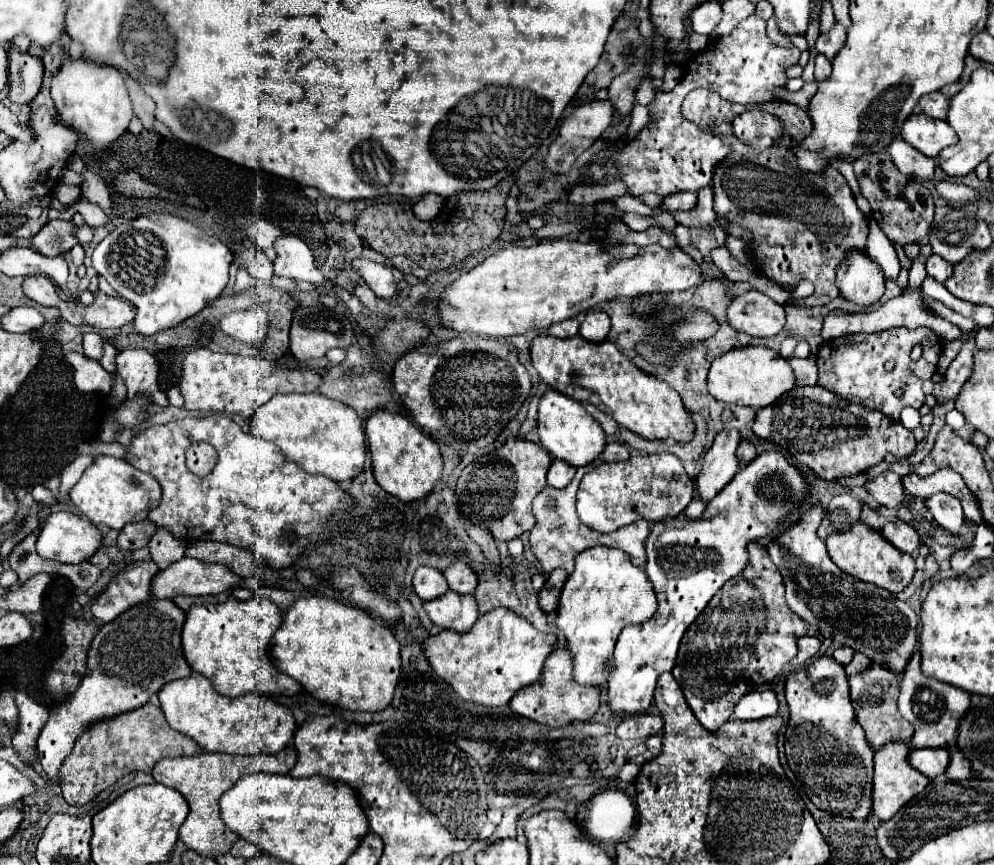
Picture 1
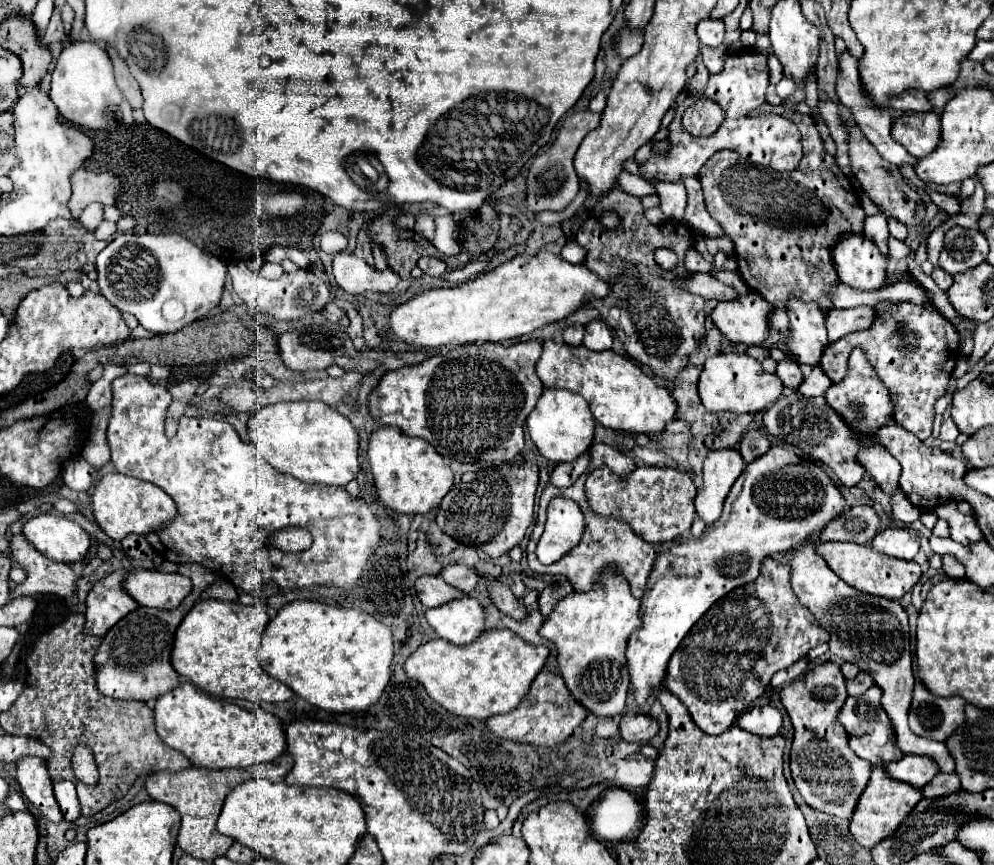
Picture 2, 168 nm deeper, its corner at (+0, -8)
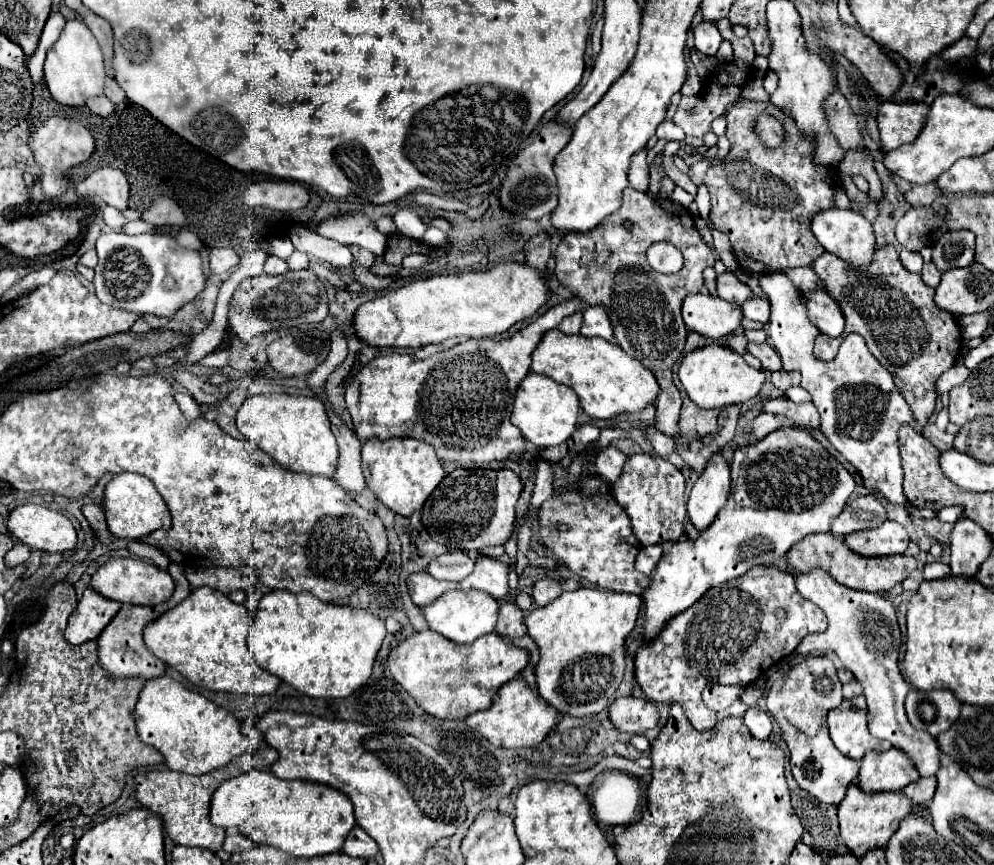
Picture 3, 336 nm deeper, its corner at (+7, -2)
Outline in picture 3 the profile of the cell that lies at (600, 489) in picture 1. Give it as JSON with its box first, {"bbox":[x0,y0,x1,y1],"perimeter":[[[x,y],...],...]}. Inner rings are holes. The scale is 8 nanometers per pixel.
{"bbox":[613,454,685,546],"perimeter":[[[635,454],[629,456],[621,476],[613,486],[615,500],[627,512],[631,520],[631,528],[641,542],[641,546],[649,544],[665,544],[675,542],[683,534],[685,512],[685,478],[683,472],[659,456]]]}

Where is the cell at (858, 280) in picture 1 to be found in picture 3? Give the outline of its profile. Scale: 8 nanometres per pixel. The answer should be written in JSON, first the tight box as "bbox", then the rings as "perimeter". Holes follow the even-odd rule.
{"bbox":[811,208,875,268],"perimeter":[[[829,208],[819,212],[813,222],[811,222],[811,230],[815,234],[815,238],[819,240],[819,244],[839,256],[849,268],[861,268],[867,266],[873,256],[875,256],[875,234],[873,234],[873,226],[855,210],[841,210],[841,208]]]}

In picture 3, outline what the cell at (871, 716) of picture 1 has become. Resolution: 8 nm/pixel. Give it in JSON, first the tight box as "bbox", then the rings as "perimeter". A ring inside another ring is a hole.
{"bbox":[827,694,879,760],"perimeter":[[[859,694],[851,700],[843,700],[827,716],[829,734],[839,752],[853,760],[861,760],[867,750],[879,750],[879,740],[871,736],[867,728],[867,704]]]}

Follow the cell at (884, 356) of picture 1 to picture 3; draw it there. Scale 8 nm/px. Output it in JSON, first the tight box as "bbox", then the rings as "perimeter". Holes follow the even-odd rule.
{"bbox":[813,244,963,428],"perimeter":[[[891,244],[877,248],[875,258],[867,268],[847,268],[843,260],[825,252],[815,260],[813,270],[825,282],[827,292],[835,296],[847,320],[839,338],[819,336],[815,340],[815,358],[833,360],[847,334],[861,334],[879,364],[883,364],[893,378],[907,386],[907,404],[913,412],[913,420],[919,428],[923,428],[935,410],[935,382],[957,362],[963,344],[961,330],[953,316],[935,308],[935,290],[923,284],[921,274],[903,268],[899,252]]]}

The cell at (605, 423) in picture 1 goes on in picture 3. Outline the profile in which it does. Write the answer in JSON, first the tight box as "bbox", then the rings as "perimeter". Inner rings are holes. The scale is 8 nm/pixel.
{"bbox":[645,426,675,456],"perimeter":[[[645,426],[645,434],[647,434],[647,440],[651,442],[653,450],[659,454],[659,456],[669,456],[671,452],[675,452],[675,442],[665,436],[663,432],[659,432],[657,428],[653,426]]]}

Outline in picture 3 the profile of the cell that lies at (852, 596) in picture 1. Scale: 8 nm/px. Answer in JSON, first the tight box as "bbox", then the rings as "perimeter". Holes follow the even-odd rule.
{"bbox":[795,568,939,776],"perimeter":[[[813,568],[811,572],[797,572],[795,574],[795,586],[799,594],[813,604],[817,604],[827,620],[829,626],[823,634],[805,636],[799,644],[799,654],[813,654],[813,652],[827,652],[833,650],[843,666],[853,672],[853,676],[861,682],[863,694],[867,698],[869,708],[869,732],[879,740],[889,740],[895,748],[905,750],[913,764],[917,766],[921,776],[933,776],[939,770],[939,744],[937,740],[927,734],[915,730],[907,716],[905,716],[905,696],[909,692],[909,684],[901,676],[899,670],[899,648],[901,648],[901,632],[895,616],[895,608],[889,598],[881,594],[861,592],[847,588],[843,584],[837,584],[829,576],[829,572],[823,572],[821,568]]]}

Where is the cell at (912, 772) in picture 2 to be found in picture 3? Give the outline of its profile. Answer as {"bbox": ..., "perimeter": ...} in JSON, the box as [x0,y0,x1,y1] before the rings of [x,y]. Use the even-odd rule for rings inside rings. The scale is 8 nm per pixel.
{"bbox":[857,748,919,792],"perimeter":[[[891,748],[887,752],[871,750],[865,754],[857,784],[865,792],[883,792],[901,790],[915,780],[919,780],[919,772],[911,764],[911,758],[903,750]]]}

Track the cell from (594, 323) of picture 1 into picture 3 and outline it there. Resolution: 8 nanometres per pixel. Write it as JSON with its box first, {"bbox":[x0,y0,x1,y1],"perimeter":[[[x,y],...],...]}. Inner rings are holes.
{"bbox":[581,306,613,340],"perimeter":[[[587,306],[583,310],[583,326],[581,326],[581,334],[583,336],[599,336],[603,340],[611,340],[613,338],[613,330],[611,324],[607,320],[607,314],[603,312],[603,308],[591,308]]]}

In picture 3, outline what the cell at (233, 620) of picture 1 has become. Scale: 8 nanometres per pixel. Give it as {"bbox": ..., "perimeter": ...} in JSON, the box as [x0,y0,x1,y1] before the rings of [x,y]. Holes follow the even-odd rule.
{"bbox":[143,586,281,696],"perimeter":[[[203,586],[195,588],[181,604],[149,624],[143,638],[153,656],[173,666],[195,686],[213,692],[265,696],[273,694],[281,680],[271,672],[265,672],[247,648],[251,622],[253,618],[245,604],[235,604],[219,590]]]}

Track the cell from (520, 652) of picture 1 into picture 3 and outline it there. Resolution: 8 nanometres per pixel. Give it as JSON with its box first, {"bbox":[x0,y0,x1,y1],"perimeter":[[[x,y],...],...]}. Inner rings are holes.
{"bbox":[387,630,529,720],"perimeter":[[[423,630],[423,632],[415,632],[409,638],[405,638],[397,648],[389,652],[389,658],[387,658],[387,666],[393,678],[415,698],[415,702],[421,704],[421,708],[429,712],[431,716],[447,718],[447,720],[457,720],[457,718],[465,720],[469,714],[489,708],[495,692],[503,684],[519,676],[527,664],[529,664],[529,652],[525,648],[507,644],[495,632],[491,632],[491,636],[481,636],[479,640],[475,640],[475,644],[459,646],[433,630]]]}

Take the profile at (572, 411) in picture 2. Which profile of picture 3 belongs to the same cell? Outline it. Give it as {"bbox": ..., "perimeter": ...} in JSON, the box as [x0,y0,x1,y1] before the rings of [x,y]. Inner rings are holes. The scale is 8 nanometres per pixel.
{"bbox":[511,372,579,450],"perimeter":[[[529,372],[525,380],[519,384],[519,390],[515,394],[515,408],[511,414],[511,422],[521,430],[525,440],[543,450],[549,446],[565,444],[575,432],[577,416],[579,416],[579,396],[575,396],[571,388],[567,388],[565,384],[555,384],[555,380],[551,380],[549,376]]]}

